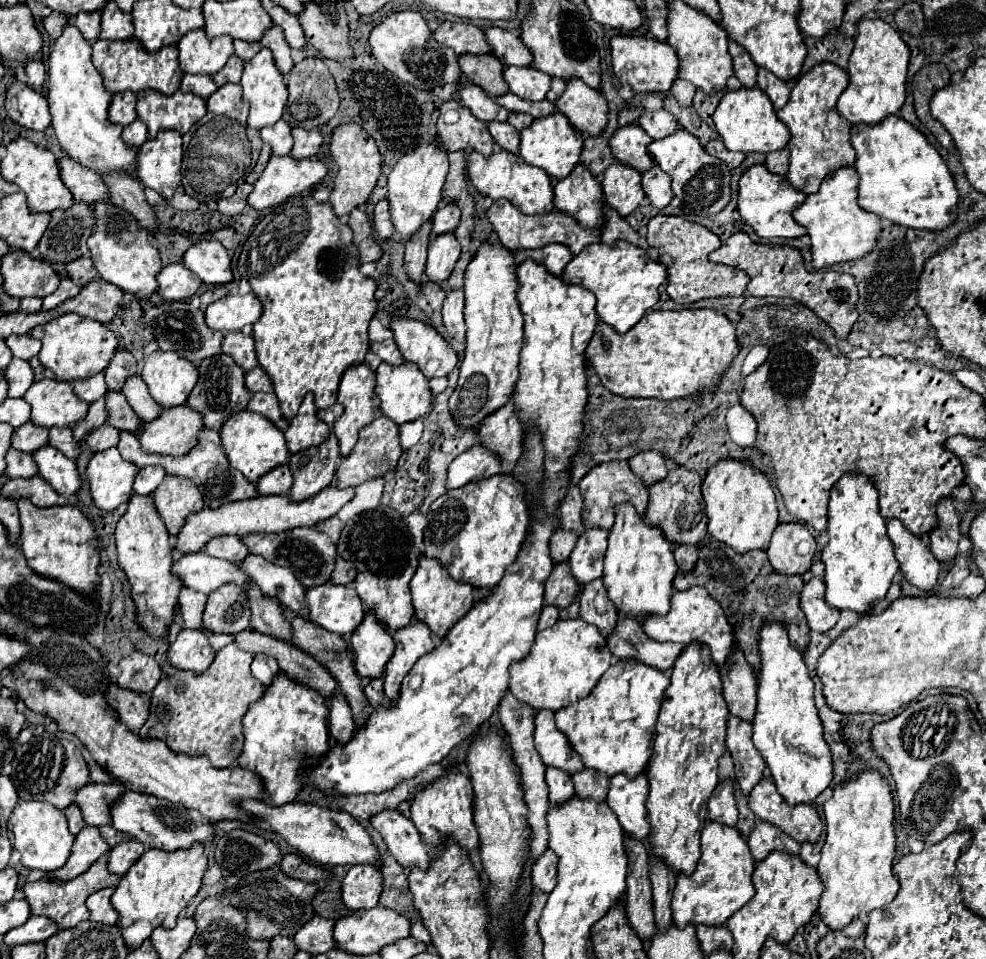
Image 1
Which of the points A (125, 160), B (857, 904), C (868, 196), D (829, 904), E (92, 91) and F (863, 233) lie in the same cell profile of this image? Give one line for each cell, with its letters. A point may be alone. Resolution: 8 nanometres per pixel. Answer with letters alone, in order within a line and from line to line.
A E
B D
C
F

